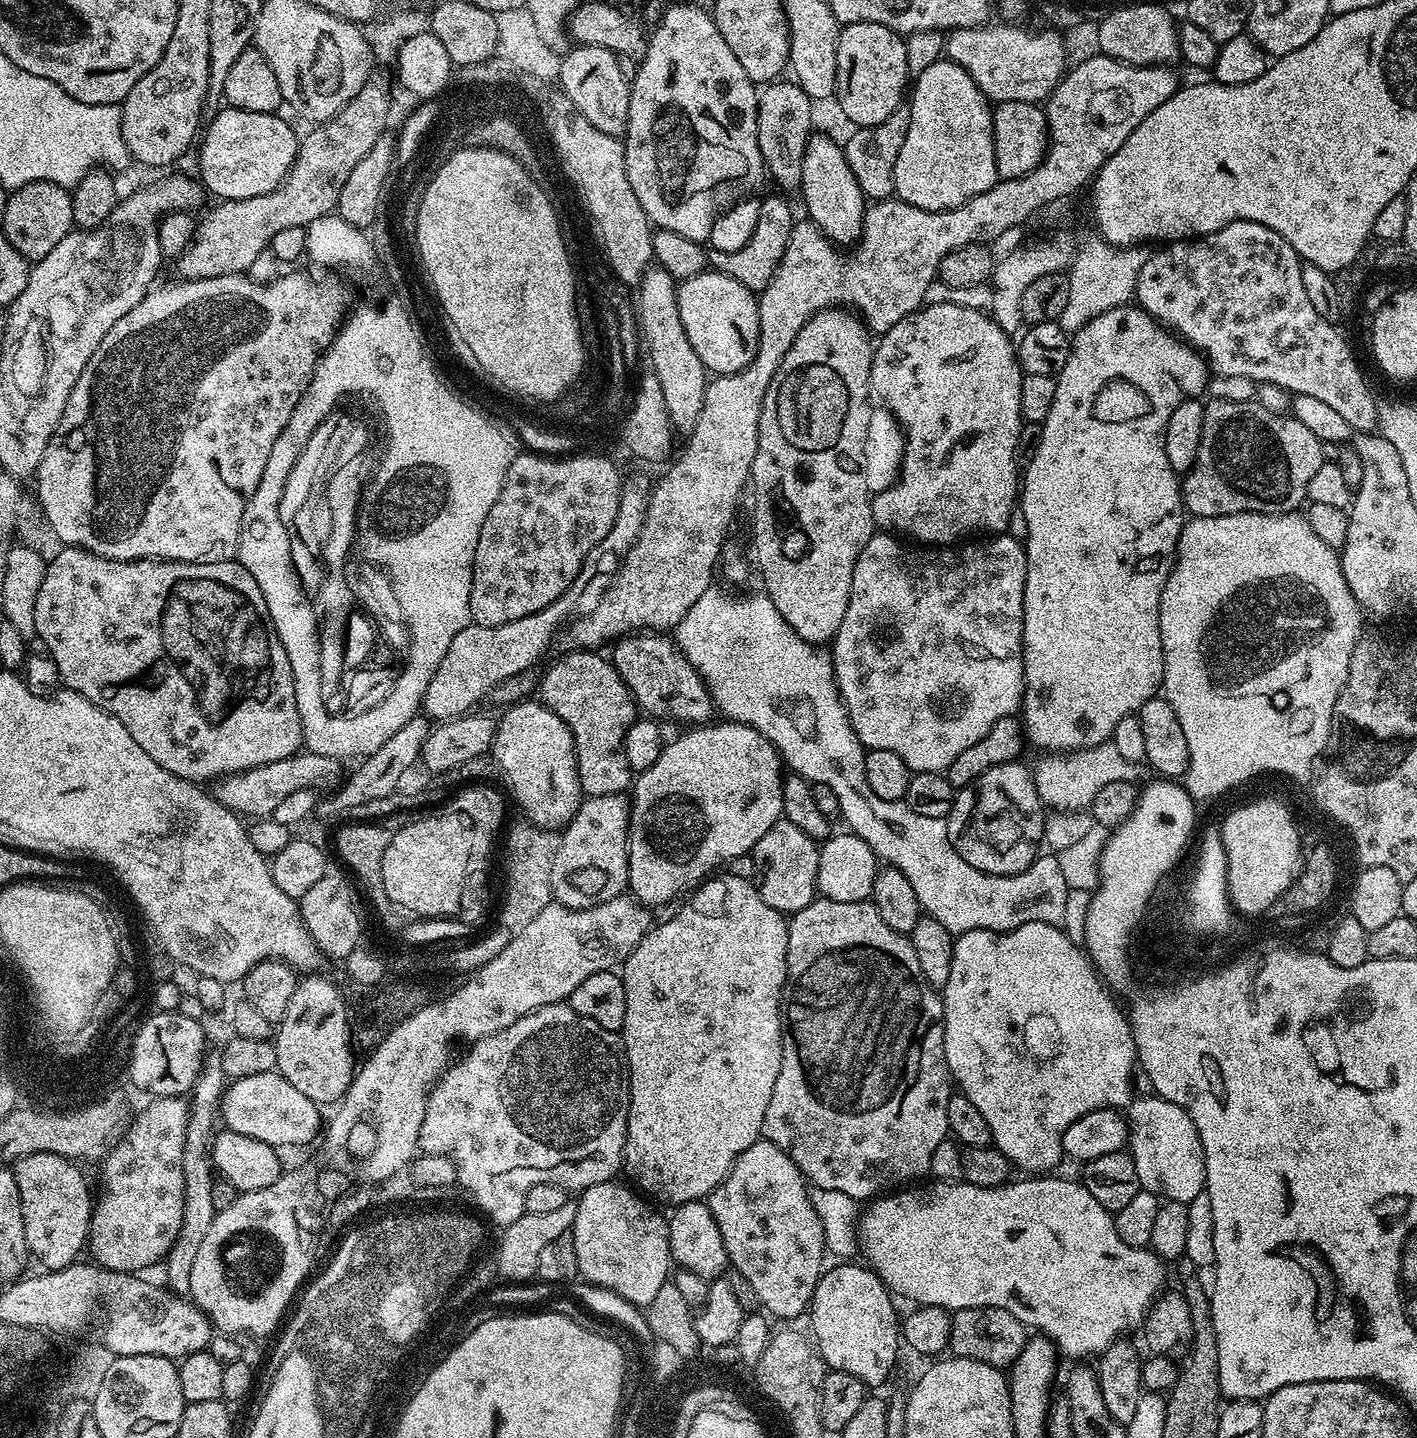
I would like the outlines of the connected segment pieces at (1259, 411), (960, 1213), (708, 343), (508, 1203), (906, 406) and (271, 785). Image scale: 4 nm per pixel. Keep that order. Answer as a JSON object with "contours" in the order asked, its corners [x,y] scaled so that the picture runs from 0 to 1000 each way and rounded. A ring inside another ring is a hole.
{"contours":[[[[853,278],[850,282],[850,293],[848,293],[848,307],[845,307],[845,318],[843,318],[840,328],[835,329],[834,341],[836,343],[836,352],[839,360],[860,360],[865,357],[876,357],[877,356],[890,356],[891,357],[902,358],[903,356],[915,356],[917,350],[921,350],[924,338],[924,332],[930,328],[930,324],[935,322],[933,316],[933,307],[924,298],[919,296],[914,291],[909,288],[893,285],[888,280],[884,281],[881,278]]],[[[734,816],[730,819],[723,819],[725,821],[717,821],[704,824],[704,826],[694,826],[693,825],[685,824],[681,822],[657,822],[653,826],[646,826],[649,825],[641,825],[637,828],[630,828],[629,830],[622,831],[620,833],[615,835],[613,844],[608,845],[606,848],[606,868],[608,871],[610,870],[609,876],[612,877],[616,885],[621,888],[621,890],[627,895],[627,898],[632,900],[633,902],[639,901],[641,904],[644,904],[644,908],[649,908],[653,907],[653,908],[662,908],[663,910],[668,910],[674,911],[676,910],[704,910],[704,911],[710,911],[710,914],[716,914],[716,917],[718,917],[718,919],[721,919],[723,924],[730,925],[732,927],[740,930],[745,936],[746,941],[749,944],[754,943],[755,945],[759,946],[757,947],[762,947],[764,943],[771,943],[771,944],[776,944],[776,941],[779,940],[784,936],[787,932],[791,931],[792,928],[796,928],[798,924],[804,924],[807,921],[810,912],[813,910],[813,905],[817,901],[822,898],[821,894],[821,881],[822,877],[817,873],[815,871],[810,868],[798,868],[795,866],[795,864],[792,864],[792,861],[789,861],[789,855],[788,855],[788,849],[785,844],[781,843],[778,839],[778,836],[775,836],[772,833],[772,830],[769,830],[769,828],[766,828],[766,825],[762,821],[752,821],[748,816]]],[[[498,188],[490,193],[479,195],[477,204],[484,235],[487,235],[487,241],[490,241],[500,259],[512,261],[529,255],[535,243],[536,232],[534,204],[505,188]]],[[[400,697],[382,700],[366,708],[362,713],[345,720],[337,723],[333,729],[325,738],[317,739],[313,748],[302,760],[301,775],[298,777],[296,800],[299,803],[312,803],[322,809],[324,825],[339,839],[349,850],[358,853],[370,845],[370,834],[375,823],[392,823],[399,828],[411,828],[433,820],[439,812],[440,792],[443,788],[443,760],[442,759],[442,738],[438,721],[430,716],[425,716],[422,711],[411,708]]],[[[655,210],[647,217],[643,217],[639,221],[637,221],[637,224],[633,224],[632,227],[628,227],[628,229],[622,232],[615,245],[614,270],[618,275],[619,273],[624,277],[622,278],[623,283],[629,286],[635,293],[646,292],[646,312],[639,311],[638,320],[636,321],[632,334],[627,340],[616,344],[615,359],[618,361],[619,368],[632,371],[635,374],[640,374],[649,380],[672,380],[681,374],[688,373],[686,373],[688,370],[697,369],[697,371],[709,371],[712,369],[711,364],[714,362],[714,353],[716,356],[718,350],[717,311],[718,310],[718,302],[721,297],[720,277],[723,263],[723,259],[720,255],[718,242],[715,234],[709,232],[697,217],[685,216],[685,213]],[[680,303],[683,303],[683,323],[680,323]],[[686,306],[689,306],[689,320],[686,320]],[[675,312],[677,312],[677,323],[675,323]]],[[[212,522],[205,527],[199,527],[199,530],[188,530],[188,533],[179,533],[173,537],[167,537],[152,543],[151,553],[152,557],[170,569],[189,569],[203,553],[210,549],[228,549],[231,545],[236,546],[241,542],[240,534],[241,529],[225,526],[219,522]]]]}

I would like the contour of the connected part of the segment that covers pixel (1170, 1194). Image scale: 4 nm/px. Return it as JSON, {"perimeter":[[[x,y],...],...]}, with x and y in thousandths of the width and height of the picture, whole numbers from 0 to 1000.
{"perimeter":[[[815,761],[809,761],[800,766],[795,773],[800,794],[802,791],[800,803],[805,827],[822,835],[837,839],[842,832],[850,828],[851,811],[845,786],[834,769],[829,769],[829,766]]]}

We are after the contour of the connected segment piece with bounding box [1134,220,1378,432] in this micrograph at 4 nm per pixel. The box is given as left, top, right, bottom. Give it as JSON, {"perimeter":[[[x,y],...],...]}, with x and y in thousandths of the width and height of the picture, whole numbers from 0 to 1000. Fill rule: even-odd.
{"perimeter":[[[872,153],[859,161],[817,172],[803,191],[801,211],[844,243],[857,261],[859,259],[872,264],[886,264],[887,268],[898,267],[910,274],[930,277],[930,280],[936,280],[939,285],[950,291],[957,300],[971,298],[972,278],[968,276],[963,259],[944,226],[933,221],[924,211],[924,204],[919,199],[919,182],[908,166],[888,154]]]}

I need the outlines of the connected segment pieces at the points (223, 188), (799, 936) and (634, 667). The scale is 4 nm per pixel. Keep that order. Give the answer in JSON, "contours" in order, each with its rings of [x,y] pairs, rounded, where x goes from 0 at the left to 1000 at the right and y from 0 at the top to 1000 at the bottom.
{"contours":[[[[158,74],[150,82],[147,86],[146,84],[140,102],[140,127],[155,139],[182,138],[182,135],[193,134],[209,111],[210,92],[209,95],[208,90],[195,78],[177,78]]],[[[577,624],[572,630],[566,633],[558,635],[556,640],[556,663],[555,663],[555,672],[556,672],[556,679],[553,684],[553,692],[552,693],[552,714],[553,716],[553,727],[552,727],[552,741],[549,744],[549,752],[546,752],[546,761],[543,761],[543,769],[541,769],[541,777],[538,777],[538,792],[546,794],[549,800],[552,800],[559,807],[560,811],[567,817],[573,826],[580,828],[594,828],[594,830],[600,830],[605,836],[613,836],[627,828],[634,827],[636,825],[643,824],[649,818],[654,818],[656,816],[656,805],[659,805],[659,799],[662,798],[662,794],[670,792],[669,778],[668,777],[668,769],[673,761],[673,754],[669,747],[669,739],[668,739],[668,730],[666,729],[666,697],[664,691],[660,687],[657,687],[651,677],[651,672],[648,672],[648,663],[645,663],[643,653],[637,648],[628,647],[625,641],[620,636],[620,633],[613,626],[608,627],[589,627]]],[[[455,438],[451,441],[438,443],[431,449],[430,458],[436,466],[439,474],[446,481],[446,486],[458,499],[466,502],[478,501],[486,505],[496,505],[503,500],[502,484],[497,476],[497,472],[487,463],[487,460],[480,454],[476,444],[469,441]]]]}

